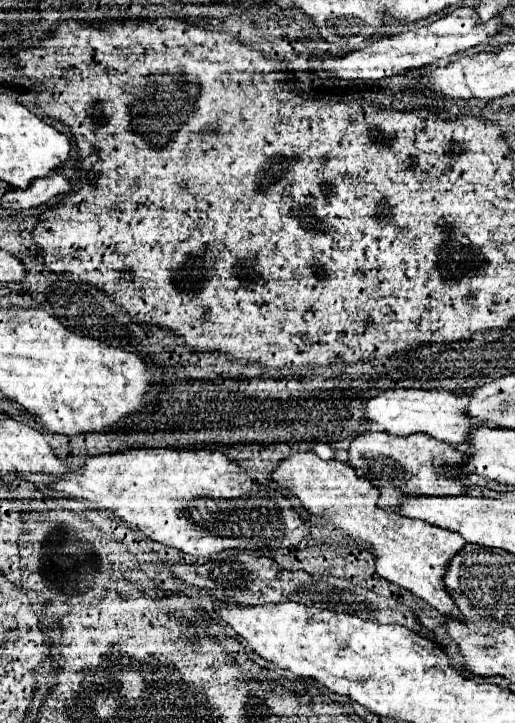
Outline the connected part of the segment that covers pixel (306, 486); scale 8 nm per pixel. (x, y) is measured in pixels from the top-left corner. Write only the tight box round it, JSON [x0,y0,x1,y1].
[271,452,465,618]

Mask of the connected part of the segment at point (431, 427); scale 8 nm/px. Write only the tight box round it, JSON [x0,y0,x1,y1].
[363,388,475,444]

